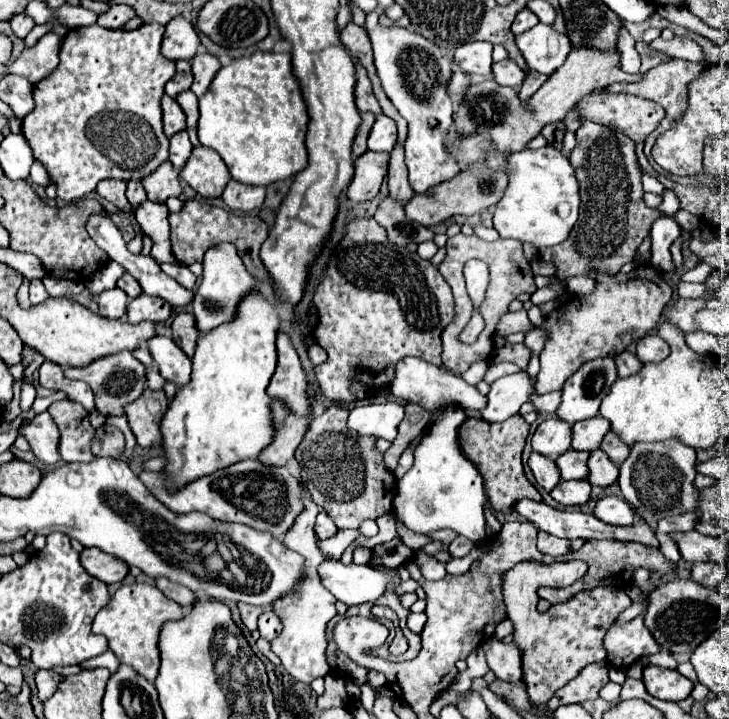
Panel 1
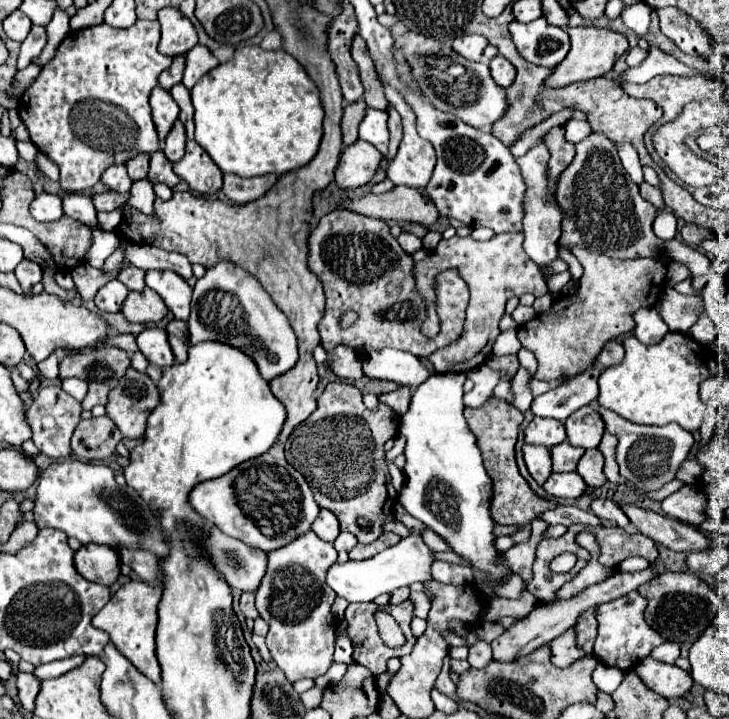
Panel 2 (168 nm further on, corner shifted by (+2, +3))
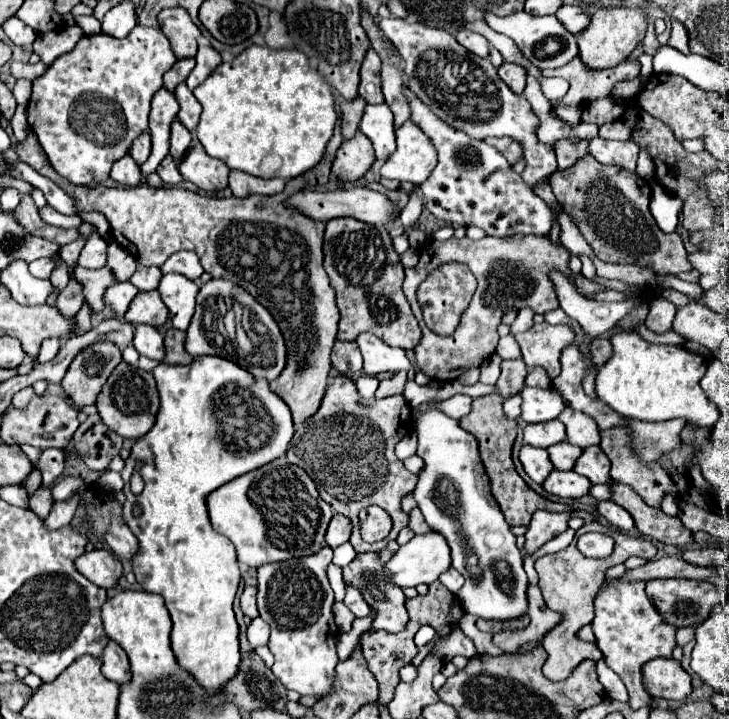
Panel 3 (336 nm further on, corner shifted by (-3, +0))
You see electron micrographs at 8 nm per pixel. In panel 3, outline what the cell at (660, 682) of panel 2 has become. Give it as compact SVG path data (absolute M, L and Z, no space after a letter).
M668 657L650 659L644 663L644 685L652 697L684 701L692 691L690 675L680 667L680 661Z

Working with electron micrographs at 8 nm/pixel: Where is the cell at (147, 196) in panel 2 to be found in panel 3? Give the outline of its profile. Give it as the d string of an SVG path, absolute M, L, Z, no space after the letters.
M164 87L154 95L152 99L152 111L148 117L148 129L152 135L152 153L142 163L142 181L146 181L146 175L154 173L160 161L168 155L168 139L170 139L170 123L176 119L178 113L178 101L174 93L166 91Z

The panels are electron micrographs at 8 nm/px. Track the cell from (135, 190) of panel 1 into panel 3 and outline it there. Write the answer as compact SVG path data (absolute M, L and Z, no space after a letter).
M142 133L138 135L138 139L134 139L132 147L130 147L130 155L134 155L136 163L144 163L150 155L150 133Z

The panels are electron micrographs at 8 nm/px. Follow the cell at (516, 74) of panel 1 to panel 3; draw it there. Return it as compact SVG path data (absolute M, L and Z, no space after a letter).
M502 63L498 67L498 75L502 77L502 81L514 91L514 93L522 93L526 87L526 69L518 63Z

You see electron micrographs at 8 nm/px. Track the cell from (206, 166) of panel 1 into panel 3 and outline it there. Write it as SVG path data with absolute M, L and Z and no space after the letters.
M194 137L188 153L184 155L182 163L178 165L178 171L184 179L196 183L204 191L218 191L228 185L228 173L230 169L226 163L210 157L202 143Z

